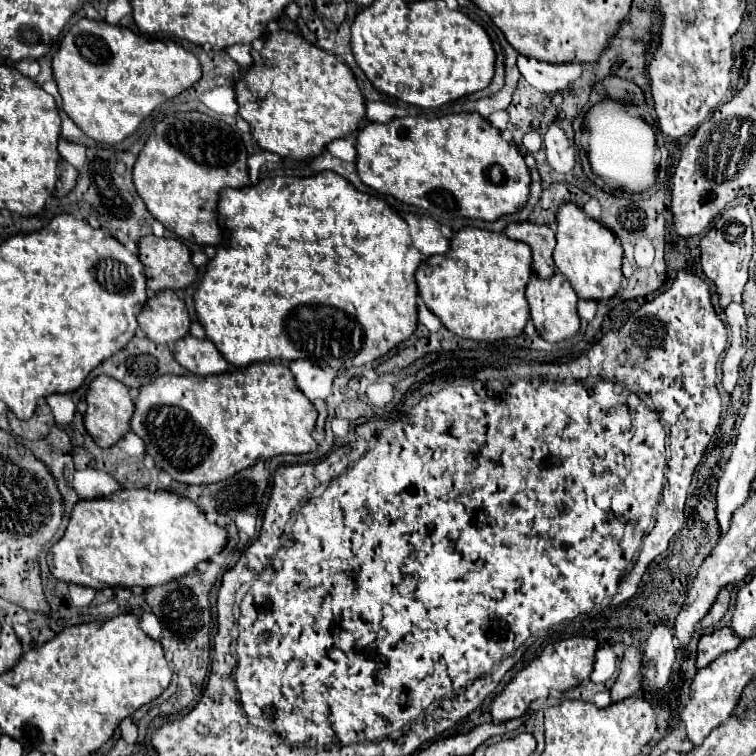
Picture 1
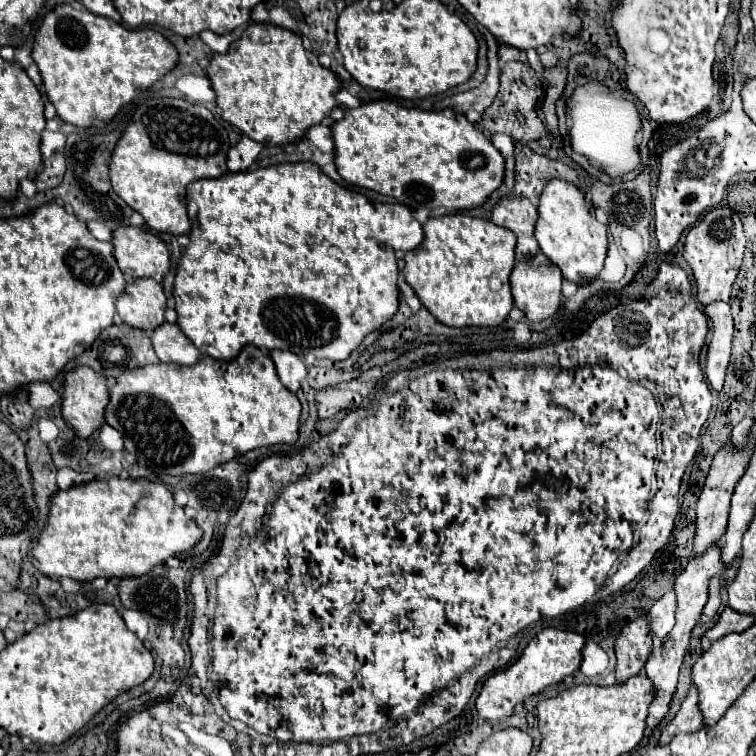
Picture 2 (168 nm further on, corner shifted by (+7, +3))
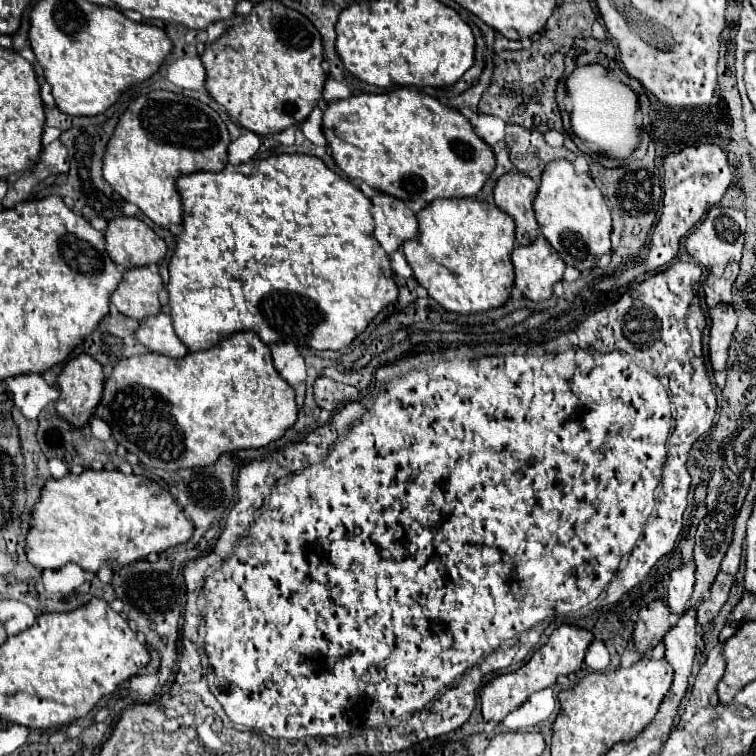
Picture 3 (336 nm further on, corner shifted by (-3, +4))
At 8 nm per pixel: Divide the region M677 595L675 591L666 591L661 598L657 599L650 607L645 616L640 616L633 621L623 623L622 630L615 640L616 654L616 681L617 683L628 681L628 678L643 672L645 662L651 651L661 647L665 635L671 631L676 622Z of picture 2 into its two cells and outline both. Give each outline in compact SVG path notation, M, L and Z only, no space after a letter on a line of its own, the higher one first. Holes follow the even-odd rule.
M666 591L661 598L657 599L645 612L646 620L649 621L653 633L653 647L658 649L665 640L665 635L671 631L676 622L677 595L675 591Z
M645 616L623 623L614 645L617 683L643 672L645 662L654 650L652 638L653 633Z

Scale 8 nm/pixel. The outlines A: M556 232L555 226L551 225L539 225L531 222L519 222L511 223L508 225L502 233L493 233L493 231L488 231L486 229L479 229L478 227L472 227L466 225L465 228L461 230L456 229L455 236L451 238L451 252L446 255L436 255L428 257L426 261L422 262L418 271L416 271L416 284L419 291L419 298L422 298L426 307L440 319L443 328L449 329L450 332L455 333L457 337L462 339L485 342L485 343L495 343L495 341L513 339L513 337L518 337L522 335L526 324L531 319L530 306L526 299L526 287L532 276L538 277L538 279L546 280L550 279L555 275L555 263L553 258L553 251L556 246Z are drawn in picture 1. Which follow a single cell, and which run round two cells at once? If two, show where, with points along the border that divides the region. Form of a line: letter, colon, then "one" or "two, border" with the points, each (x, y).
A: two, border (503, 231), (506, 236), (522, 240), (528, 246), (531, 251), (531, 270), (533, 275)

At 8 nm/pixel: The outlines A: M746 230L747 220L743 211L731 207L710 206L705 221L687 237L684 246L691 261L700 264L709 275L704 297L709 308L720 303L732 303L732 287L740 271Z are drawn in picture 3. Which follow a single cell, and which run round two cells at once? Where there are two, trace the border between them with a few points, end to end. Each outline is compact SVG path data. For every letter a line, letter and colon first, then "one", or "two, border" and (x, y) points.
A: one

